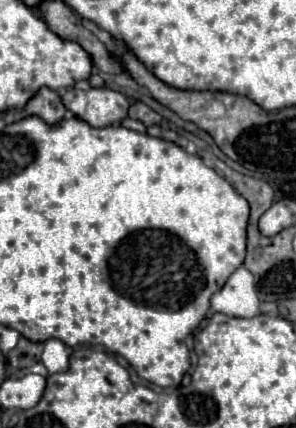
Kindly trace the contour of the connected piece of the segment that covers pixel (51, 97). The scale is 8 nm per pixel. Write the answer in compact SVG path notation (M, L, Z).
M48 88L38 90L38 94L26 104L26 114L44 116L42 120L46 124L58 124L64 118L64 104L60 102L60 96Z

